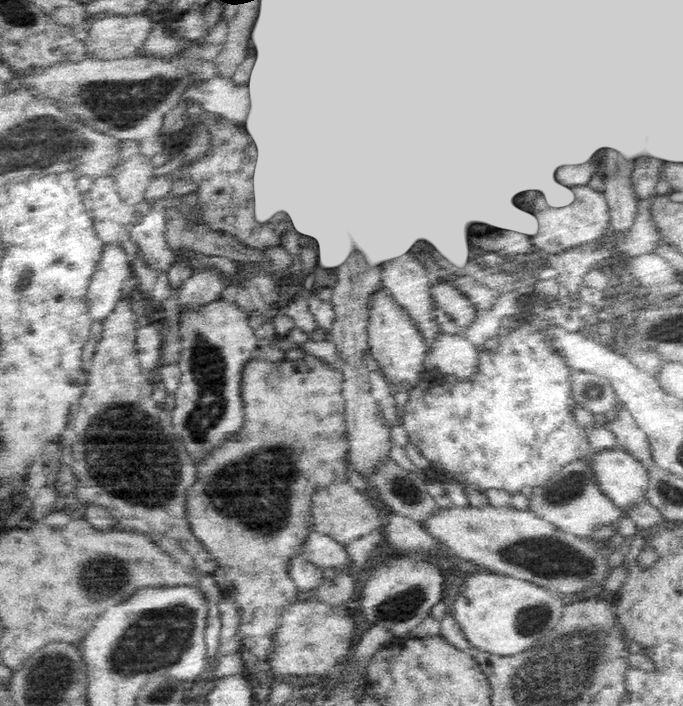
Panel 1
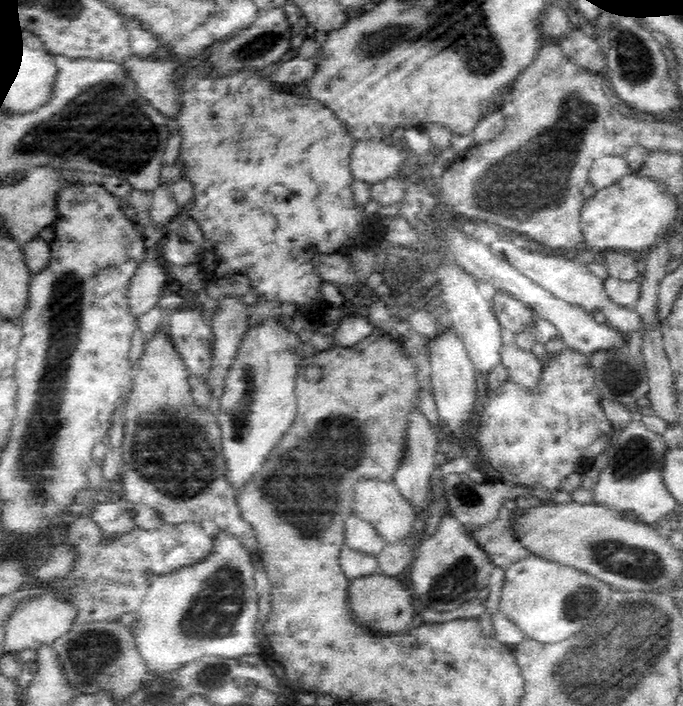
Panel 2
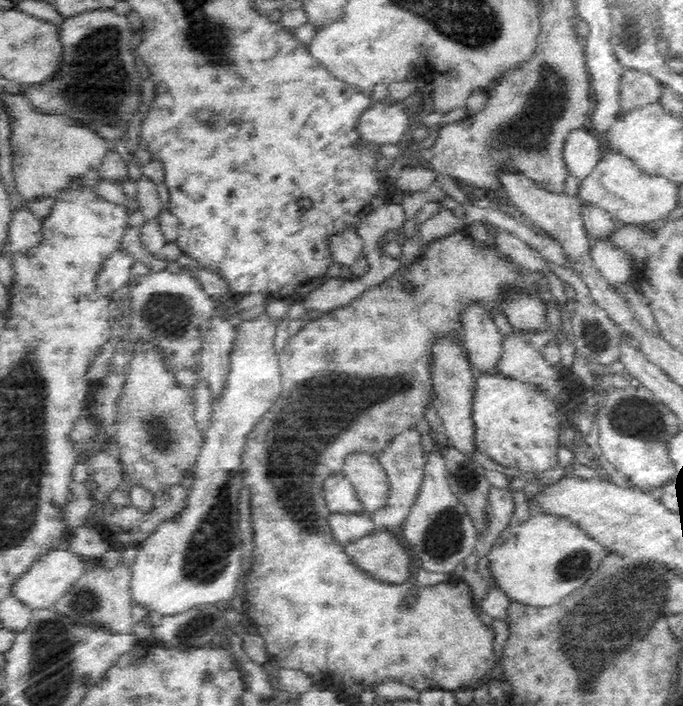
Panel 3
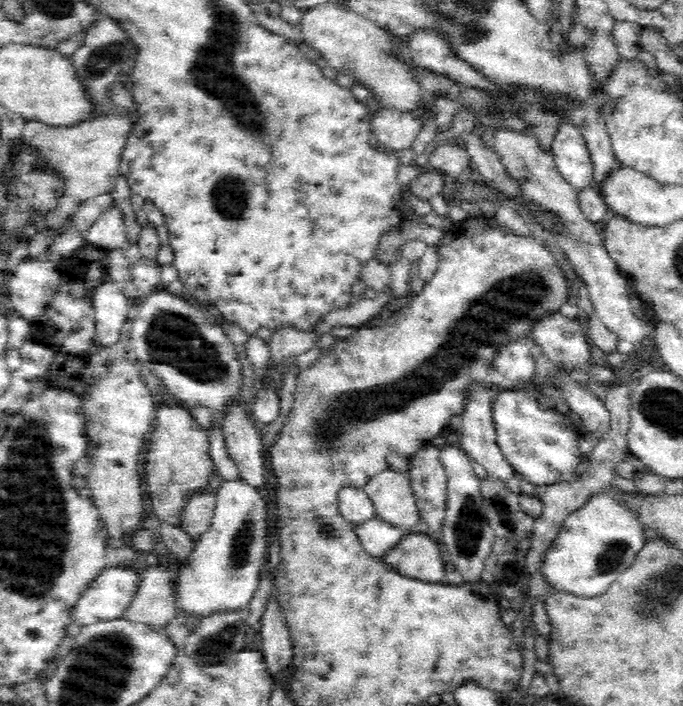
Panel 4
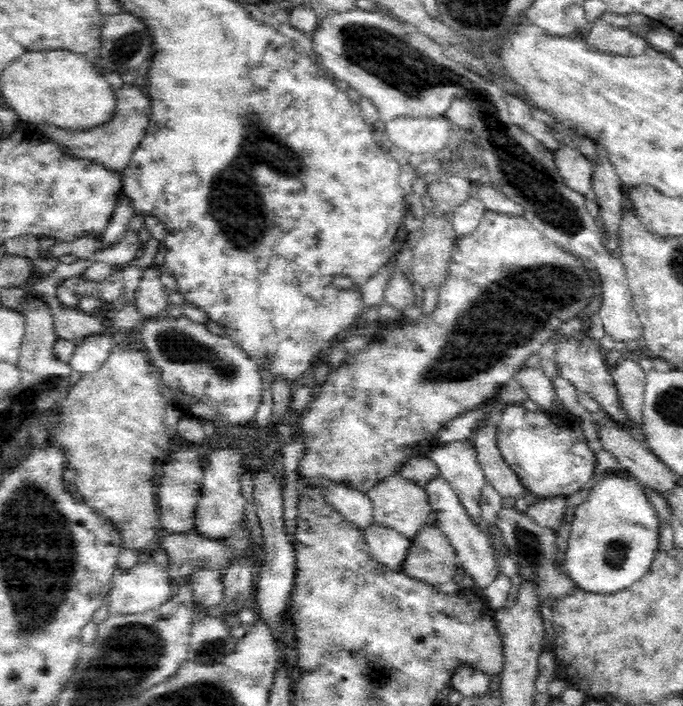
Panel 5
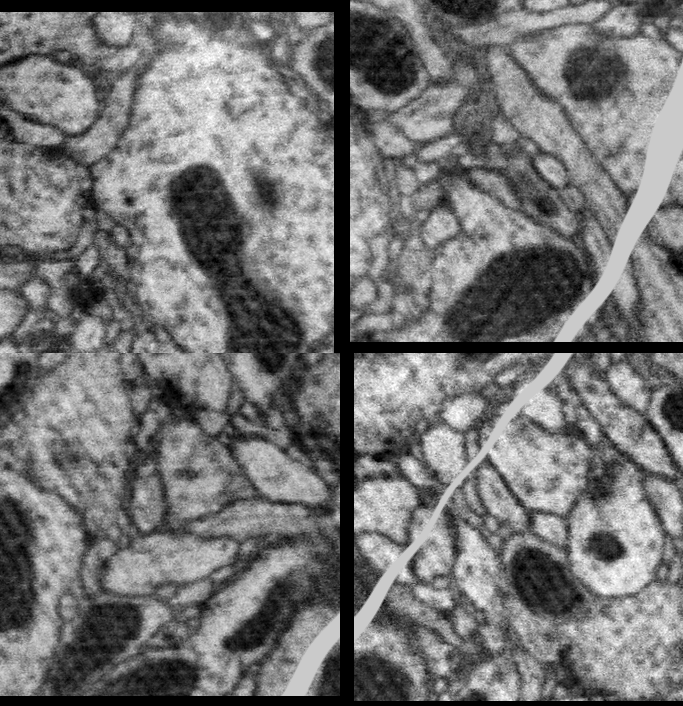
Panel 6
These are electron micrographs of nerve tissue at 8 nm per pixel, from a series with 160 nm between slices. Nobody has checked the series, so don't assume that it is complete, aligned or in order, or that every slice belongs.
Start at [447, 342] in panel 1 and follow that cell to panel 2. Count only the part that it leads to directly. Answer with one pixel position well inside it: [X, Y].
[524, 369]

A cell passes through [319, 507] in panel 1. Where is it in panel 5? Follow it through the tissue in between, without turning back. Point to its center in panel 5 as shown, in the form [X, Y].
[398, 504]

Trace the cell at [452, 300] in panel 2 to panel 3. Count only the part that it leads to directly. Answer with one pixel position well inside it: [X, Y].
[483, 341]

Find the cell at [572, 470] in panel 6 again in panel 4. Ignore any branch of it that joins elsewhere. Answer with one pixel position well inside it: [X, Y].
[542, 447]

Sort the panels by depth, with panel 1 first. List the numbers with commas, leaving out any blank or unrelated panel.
1, 2, 3, 4, 5, 6

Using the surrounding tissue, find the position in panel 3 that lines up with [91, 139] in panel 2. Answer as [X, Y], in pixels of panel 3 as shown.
[75, 99]

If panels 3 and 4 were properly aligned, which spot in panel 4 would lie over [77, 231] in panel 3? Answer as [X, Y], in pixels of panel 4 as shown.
[78, 256]

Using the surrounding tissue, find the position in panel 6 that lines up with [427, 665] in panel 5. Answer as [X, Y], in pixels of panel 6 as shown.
[412, 665]

